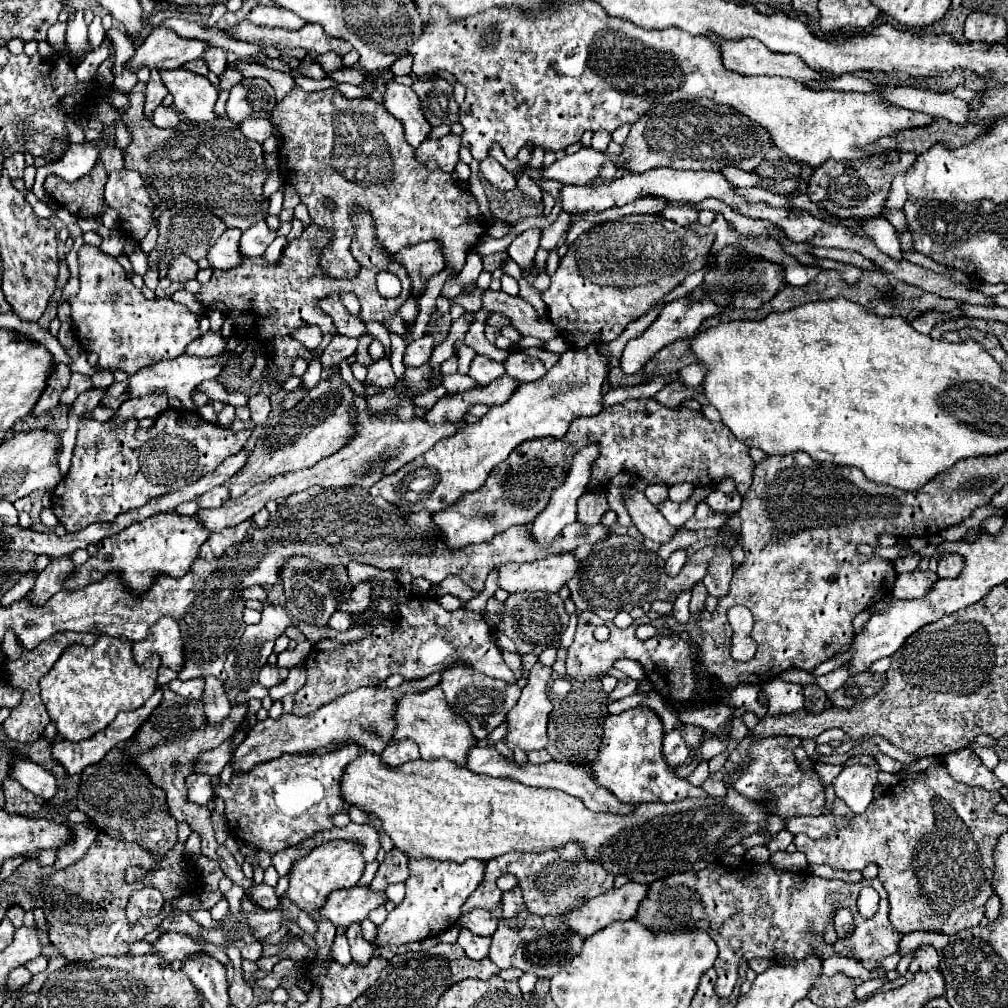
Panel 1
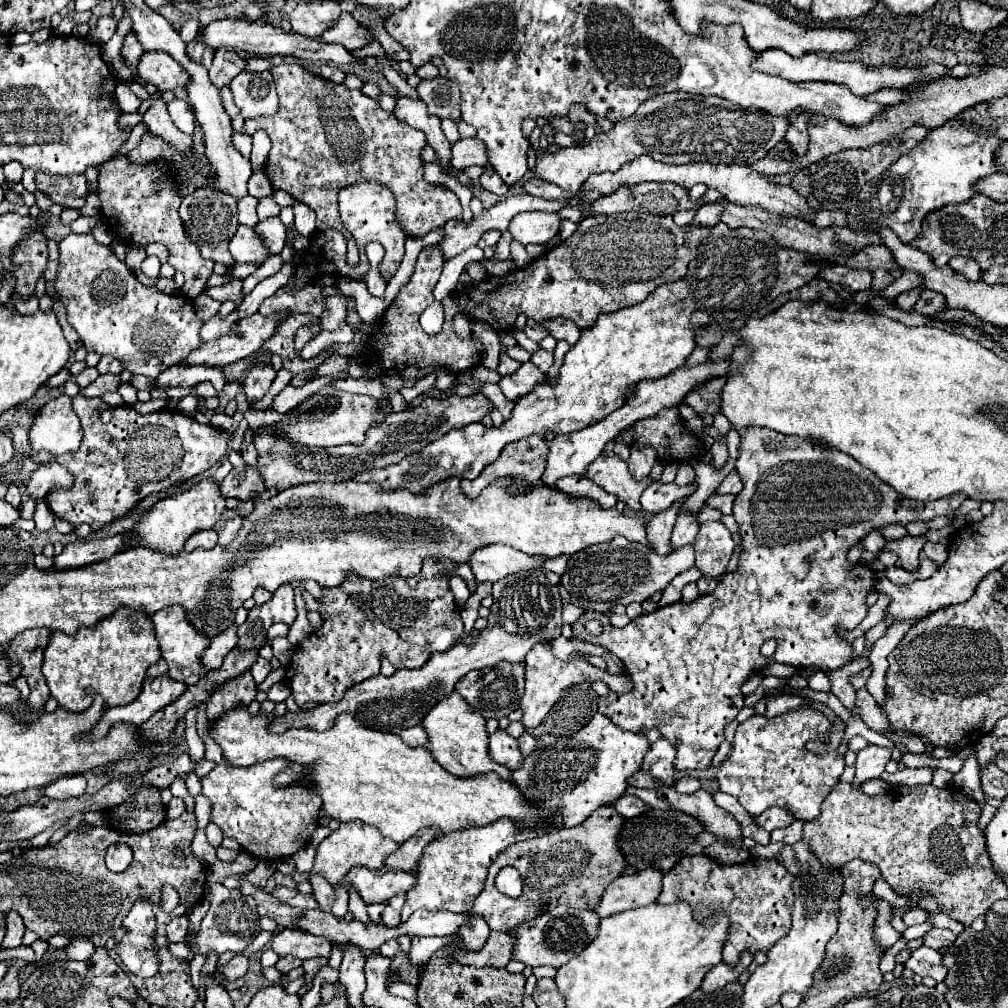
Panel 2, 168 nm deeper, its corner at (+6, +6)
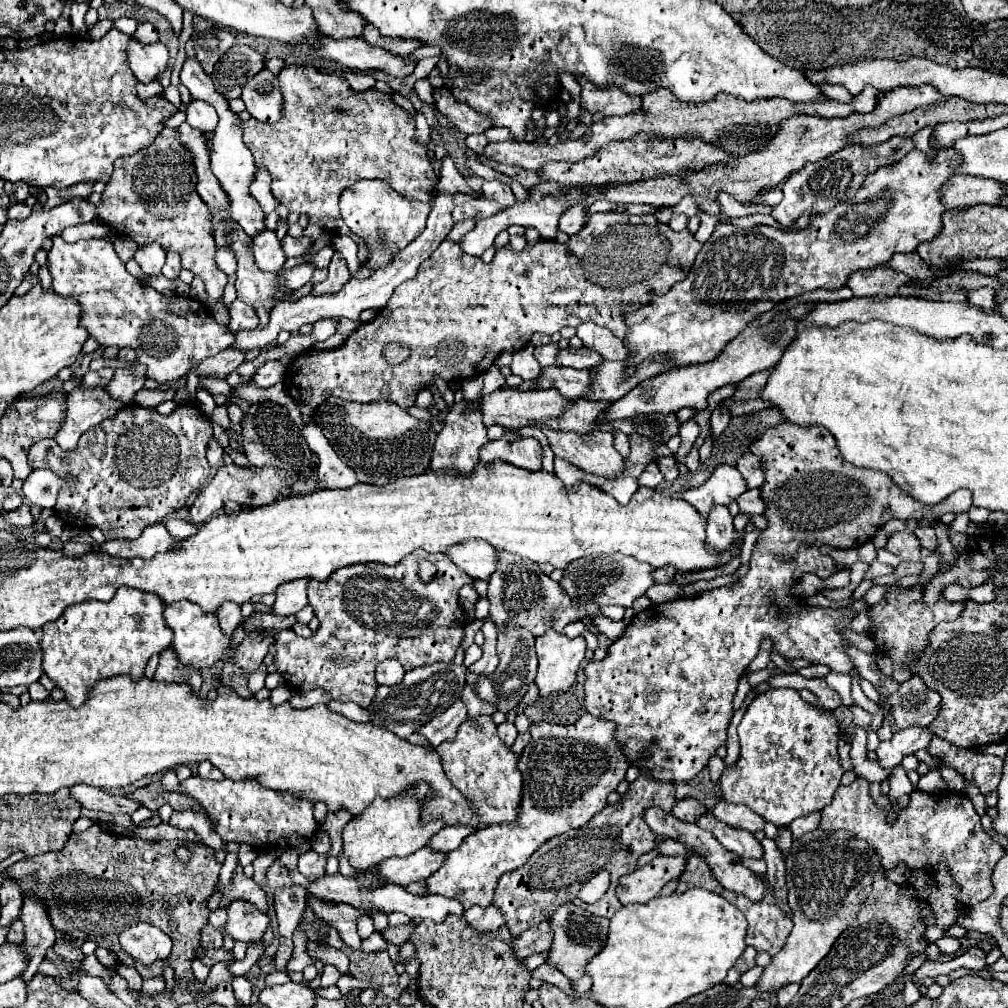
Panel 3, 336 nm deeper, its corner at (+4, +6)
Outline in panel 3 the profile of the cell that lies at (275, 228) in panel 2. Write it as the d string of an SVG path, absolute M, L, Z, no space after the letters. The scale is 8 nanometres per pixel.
M285 236L285 240L283 240L283 250L285 250L287 256L303 256L303 254L307 254L307 252L311 250L313 244L315 244L315 242L313 242L311 238L307 238L307 236L301 236L301 238Z

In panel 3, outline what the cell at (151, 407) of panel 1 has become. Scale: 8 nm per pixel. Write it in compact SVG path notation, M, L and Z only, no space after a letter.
M225 350L213 358L209 358L207 362L201 362L199 368L195 368L197 372L201 372L201 378L227 378L241 362L245 360L245 352L239 350Z

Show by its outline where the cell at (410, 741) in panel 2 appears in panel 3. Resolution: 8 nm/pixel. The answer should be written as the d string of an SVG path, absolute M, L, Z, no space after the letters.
M457 700L453 706L449 706L449 710L445 710L437 718L433 718L425 726L421 726L419 732L429 740L431 746L439 746L443 742L453 742L457 728L465 720L467 720L467 708L465 708L463 700Z

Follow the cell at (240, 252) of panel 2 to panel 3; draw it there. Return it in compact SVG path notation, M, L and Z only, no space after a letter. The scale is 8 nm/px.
M265 230L265 234L259 234L257 238L253 238L253 252L255 252L255 262L259 270L271 272L271 274L279 274L283 270L287 256L275 232Z

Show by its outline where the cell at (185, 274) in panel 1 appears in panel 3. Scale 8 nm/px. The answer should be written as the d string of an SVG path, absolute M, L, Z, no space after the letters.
M165 128L149 148L115 162L115 170L105 184L101 202L97 204L97 216L121 238L133 238L139 246L161 242L165 250L177 252L183 268L203 278L207 302L213 306L223 296L227 274L223 274L215 264L211 214L195 188L197 172L193 156L181 144L179 132Z

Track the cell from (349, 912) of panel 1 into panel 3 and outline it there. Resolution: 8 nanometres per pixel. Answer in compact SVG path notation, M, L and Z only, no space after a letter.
M425 846L409 856L383 860L377 866L377 870L389 884L405 886L409 882L427 880L433 872L437 872L441 868L443 862L445 862L445 854L439 854L439 852L431 850L431 846Z

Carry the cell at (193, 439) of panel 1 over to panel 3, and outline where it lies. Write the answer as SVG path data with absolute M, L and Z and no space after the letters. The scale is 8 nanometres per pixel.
M181 402L177 404L177 408L169 414L169 416L161 416L155 408L141 408L137 404L131 404L127 406L125 410L121 410L121 414L113 416L113 418L107 418L103 420L99 426L91 428L89 432L85 432L81 438L79 438L79 444L75 450L69 450L69 452L63 452L55 440L41 440L37 442L31 450L29 450L29 466L33 470L39 470L39 468L45 468L45 470L51 470L55 474L69 474L69 476L75 476L77 478L77 484L71 486L71 488L61 488L61 494L59 494L59 502L57 502L57 512L59 516L63 518L65 524L71 524L71 526L95 526L99 528L107 540L133 540L133 538L139 538L141 532L145 530L145 526L149 524L157 524L161 522L167 514L173 514L175 510L179 508L185 508L189 498L193 494L197 494L207 482L209 482L209 474L211 474L211 468L207 464L207 444L209 440L213 438L213 424L211 420L193 404L193 402Z

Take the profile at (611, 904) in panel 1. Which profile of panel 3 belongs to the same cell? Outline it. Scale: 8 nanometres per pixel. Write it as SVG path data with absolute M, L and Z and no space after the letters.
M657 856L649 864L637 868L633 874L621 878L617 886L617 898L623 904L645 904L659 896L661 888L677 880L687 864L687 856Z

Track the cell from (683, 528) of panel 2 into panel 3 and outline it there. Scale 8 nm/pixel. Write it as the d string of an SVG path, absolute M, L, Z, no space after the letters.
M717 466L711 478L699 486L683 492L683 500L693 504L697 512L707 518L713 504L729 504L747 490L745 478L733 466Z

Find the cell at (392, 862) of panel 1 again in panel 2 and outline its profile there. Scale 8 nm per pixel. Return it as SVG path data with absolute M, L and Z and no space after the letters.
M421 830L417 836L399 844L399 848L385 858L387 870L415 870L419 854L423 854L423 846L435 838L435 830Z

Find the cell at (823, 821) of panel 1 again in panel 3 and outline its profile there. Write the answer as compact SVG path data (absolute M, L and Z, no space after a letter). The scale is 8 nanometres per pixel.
M719 800L711 812L723 824L741 828L741 830L749 830L753 834L757 830L763 830L763 826L765 826L765 820L759 814L755 814L753 810L749 810L747 806L741 806L741 804L729 804L725 800Z

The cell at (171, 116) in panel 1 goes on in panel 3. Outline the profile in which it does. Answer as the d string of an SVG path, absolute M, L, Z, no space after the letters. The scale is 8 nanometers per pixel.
M193 100L189 106L187 106L187 122L193 126L193 128L199 128L201 132L213 132L219 118L217 118L217 112L213 106L209 106L207 102L201 102L201 100Z

